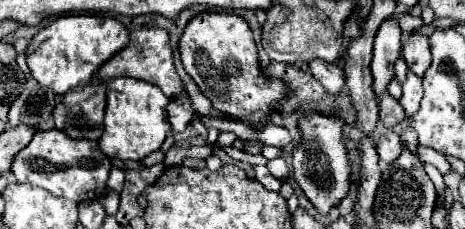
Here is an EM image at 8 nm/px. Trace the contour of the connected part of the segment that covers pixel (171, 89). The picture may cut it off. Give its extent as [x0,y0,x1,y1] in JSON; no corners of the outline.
[96,29,184,97]

